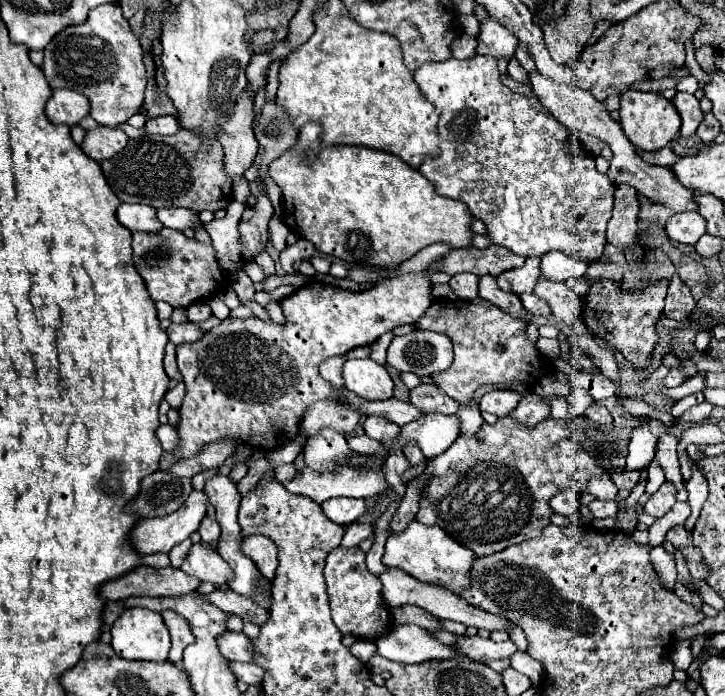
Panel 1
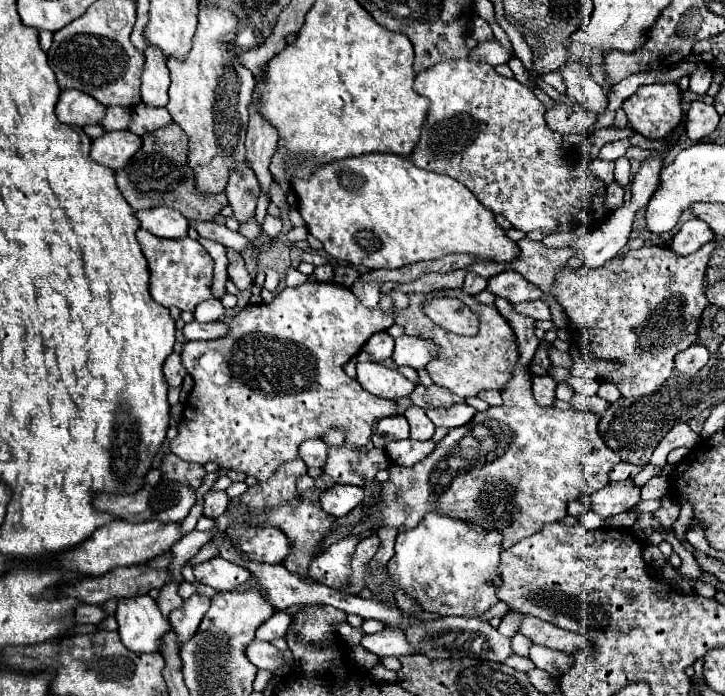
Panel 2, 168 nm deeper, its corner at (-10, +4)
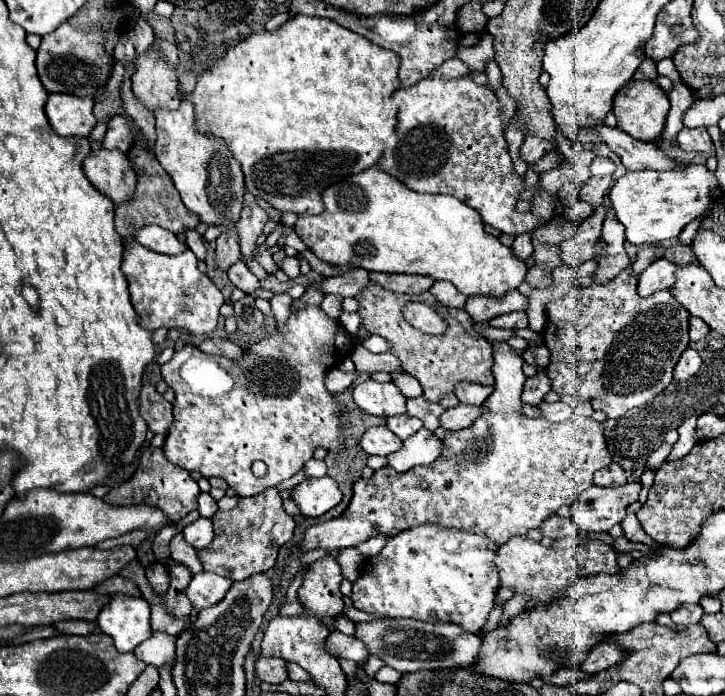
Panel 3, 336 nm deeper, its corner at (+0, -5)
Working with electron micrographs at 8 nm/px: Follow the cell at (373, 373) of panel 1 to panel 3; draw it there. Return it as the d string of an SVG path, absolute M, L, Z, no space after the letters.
M364 381L354 387L354 403L370 415L392 417L406 413L406 397L394 383Z

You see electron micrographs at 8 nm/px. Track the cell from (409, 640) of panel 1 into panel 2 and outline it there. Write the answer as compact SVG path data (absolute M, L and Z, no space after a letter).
M384 628L378 634L364 636L360 642L366 650L378 654L380 658L384 656L406 656L406 654L416 654L416 648L408 642L406 632L402 628Z

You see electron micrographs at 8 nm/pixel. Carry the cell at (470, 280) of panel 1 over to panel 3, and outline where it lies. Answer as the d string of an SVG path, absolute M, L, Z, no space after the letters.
M436 281L430 287L430 293L446 307L464 307L466 303L466 297L460 291L456 291L456 287L448 281Z

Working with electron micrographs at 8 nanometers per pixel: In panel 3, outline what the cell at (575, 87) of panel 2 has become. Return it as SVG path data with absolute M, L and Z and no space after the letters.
M598 125L598 135L604 139L604 143L620 157L622 165L628 171L668 171L682 165L682 161L670 159L662 149L658 149L656 143L650 141L638 141L630 137L628 133L616 129L610 129L606 125Z

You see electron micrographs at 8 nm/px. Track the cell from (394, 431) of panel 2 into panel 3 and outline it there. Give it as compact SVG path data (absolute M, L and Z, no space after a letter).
M380 425L380 427L370 427L362 435L360 445L368 455L390 455L390 453L400 449L402 441L396 435L392 435L386 429L386 425Z

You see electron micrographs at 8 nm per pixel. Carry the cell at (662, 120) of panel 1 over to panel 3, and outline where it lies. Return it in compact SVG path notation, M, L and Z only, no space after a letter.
M632 79L628 85L624 85L624 89L616 93L614 105L612 105L612 113L618 119L618 129L642 141L656 141L660 137L666 123L668 109L670 109L670 103L668 103L666 91L656 81L646 81L646 79Z

